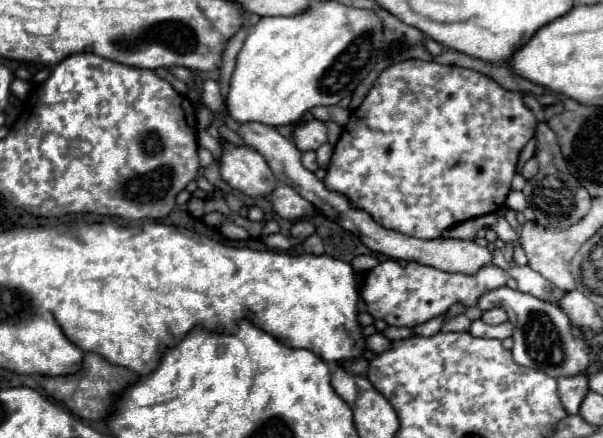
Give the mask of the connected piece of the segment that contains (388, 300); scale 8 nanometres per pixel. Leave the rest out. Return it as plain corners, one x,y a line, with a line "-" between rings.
383,261
377,267
363,275
361,285
361,299
367,305
367,311
375,319
383,319
387,325
393,327
409,327
413,329
419,323
425,323
433,317
445,315
451,305
463,303
465,307
473,307
479,301
479,295
485,295
487,291
493,291
497,287
503,287
507,283
507,273
499,267
483,267
477,275
455,275
445,273
429,265
421,263
407,263
401,265
399,261

